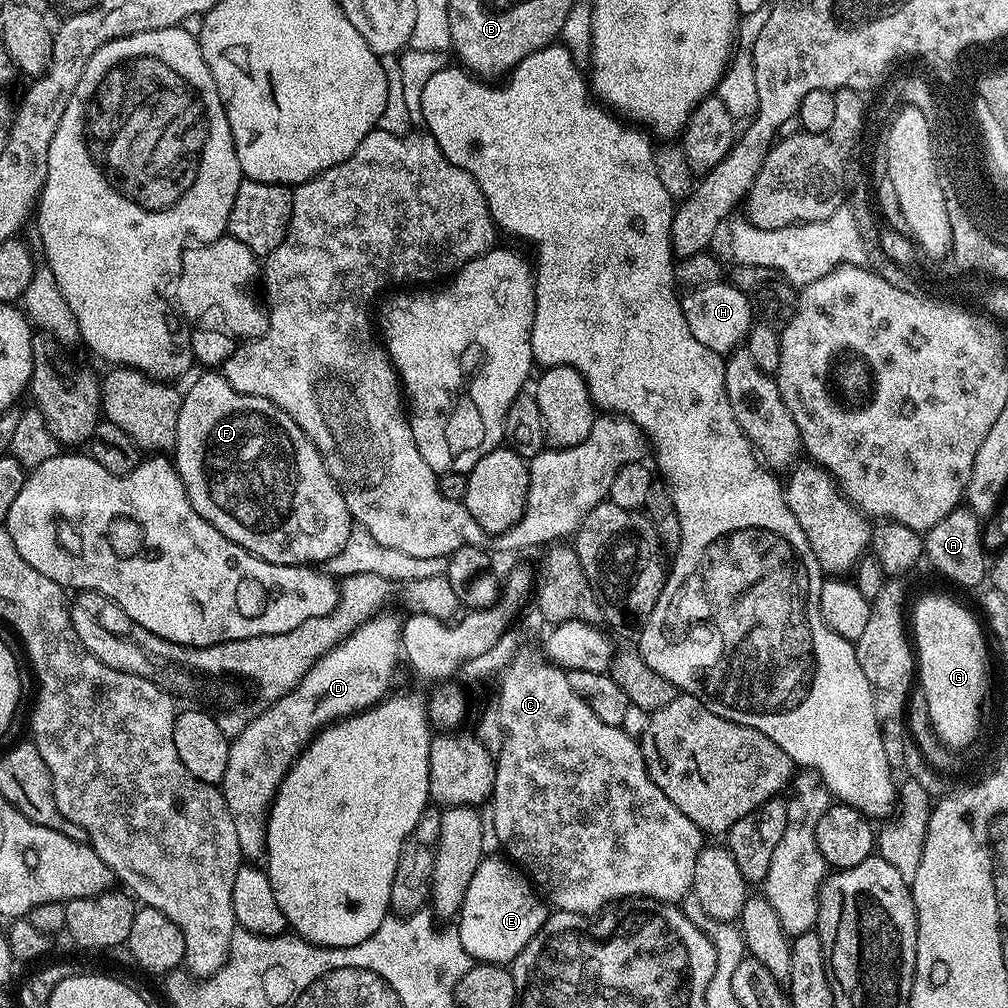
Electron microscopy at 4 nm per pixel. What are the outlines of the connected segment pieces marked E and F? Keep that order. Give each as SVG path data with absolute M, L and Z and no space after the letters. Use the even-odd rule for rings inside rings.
M489 855L474 870L466 898L458 913L458 931L466 954L473 961L507 965L538 934L550 915L545 901L530 883L527 875L507 859Z
M208 370L200 375L204 376L198 377L189 386L188 392L186 388L183 393L174 449L176 472L182 478L184 489L194 510L198 510L198 514L202 514L202 518L206 518L206 522L210 522L210 526L214 526L214 530L218 530L223 536L230 538L230 542L242 546L250 554L271 564L320 566L334 558L346 546L346 540L350 538L354 521L351 514L348 513L348 507L344 501L344 495L340 493L339 484L328 472L327 466L324 465L324 459L320 457L320 452L314 446L314 442L310 442L310 438L300 429L298 422L294 422L294 418L290 418L290 414L286 414L278 406L274 406L274 402L234 390L234 386L230 386L230 382L226 382L226 378L219 371Z

